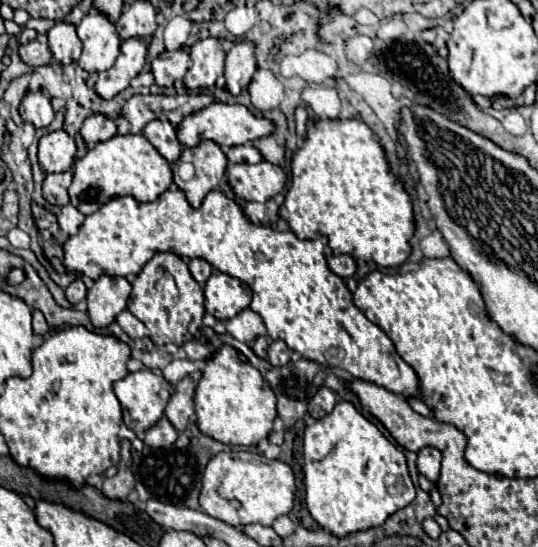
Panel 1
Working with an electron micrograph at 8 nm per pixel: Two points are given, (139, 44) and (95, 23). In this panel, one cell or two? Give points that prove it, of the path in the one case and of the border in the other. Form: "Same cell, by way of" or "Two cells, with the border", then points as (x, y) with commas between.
Two cells, with the border (94, 76), (107, 71), (107, 69), (113, 66), (113, 63), (115, 63), (120, 55), (122, 40)

